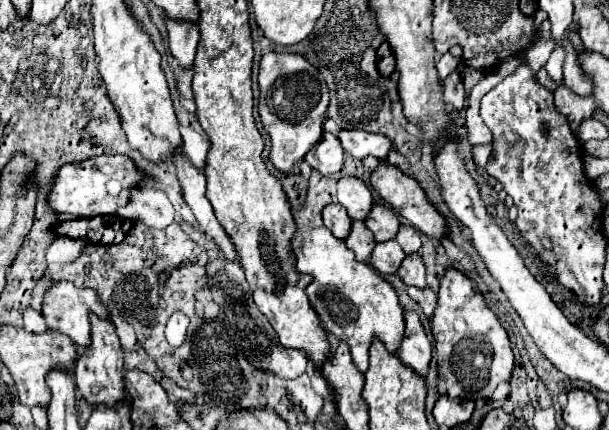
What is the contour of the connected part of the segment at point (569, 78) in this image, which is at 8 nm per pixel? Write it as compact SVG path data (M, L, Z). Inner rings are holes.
M567 33L563 35L563 45L567 49L567 57L565 57L565 65L563 65L563 73L565 73L565 85L571 87L577 95L589 95L591 93L591 81L585 79L583 75L583 69L579 67L579 61L577 61L577 53L573 51L571 43L567 41Z

